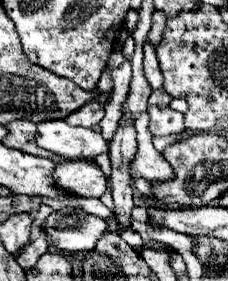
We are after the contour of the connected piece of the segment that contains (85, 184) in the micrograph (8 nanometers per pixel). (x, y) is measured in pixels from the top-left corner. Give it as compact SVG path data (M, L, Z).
M67 160L55 166L55 182L75 196L101 198L107 192L107 178L97 162L91 160Z

